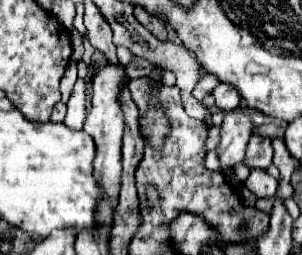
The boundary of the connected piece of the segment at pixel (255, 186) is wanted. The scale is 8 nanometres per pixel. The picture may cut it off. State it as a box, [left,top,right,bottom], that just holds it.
[244,170,278,198]

